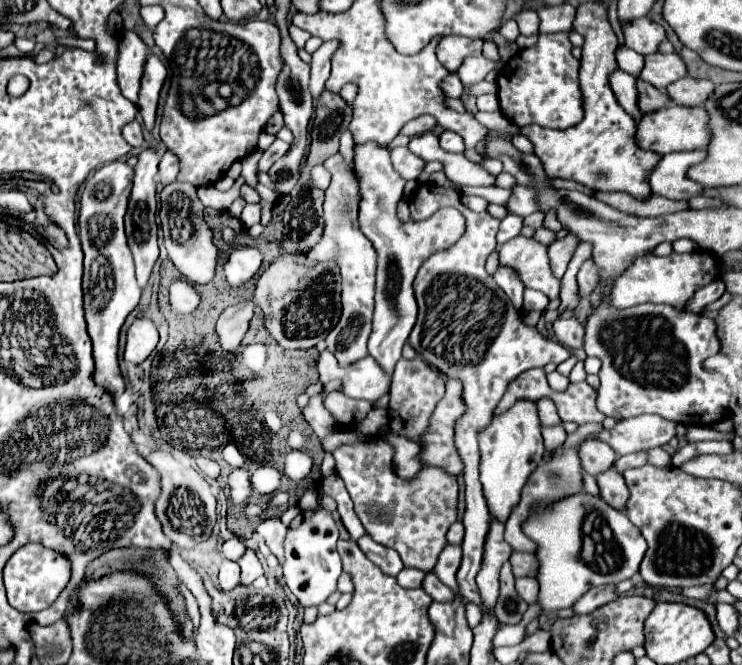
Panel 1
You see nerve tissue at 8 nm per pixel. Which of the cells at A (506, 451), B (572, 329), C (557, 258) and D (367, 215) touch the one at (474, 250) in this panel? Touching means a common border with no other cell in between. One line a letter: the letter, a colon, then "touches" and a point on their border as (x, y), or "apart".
A: touches (478, 469)
B: touches (562, 344)
C: apart
D: touches (432, 254)

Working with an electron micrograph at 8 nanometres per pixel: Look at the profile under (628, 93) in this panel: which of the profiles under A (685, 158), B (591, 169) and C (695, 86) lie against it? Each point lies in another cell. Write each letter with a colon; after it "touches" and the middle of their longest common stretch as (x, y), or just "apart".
A: apart
B: touches (617, 99)
C: apart

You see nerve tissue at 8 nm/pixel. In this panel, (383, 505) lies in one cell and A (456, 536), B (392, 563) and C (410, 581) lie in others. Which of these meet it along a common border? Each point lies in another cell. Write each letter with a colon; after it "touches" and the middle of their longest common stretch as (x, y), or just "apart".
A: touches (447, 530)
B: touches (387, 546)
C: touches (416, 569)

